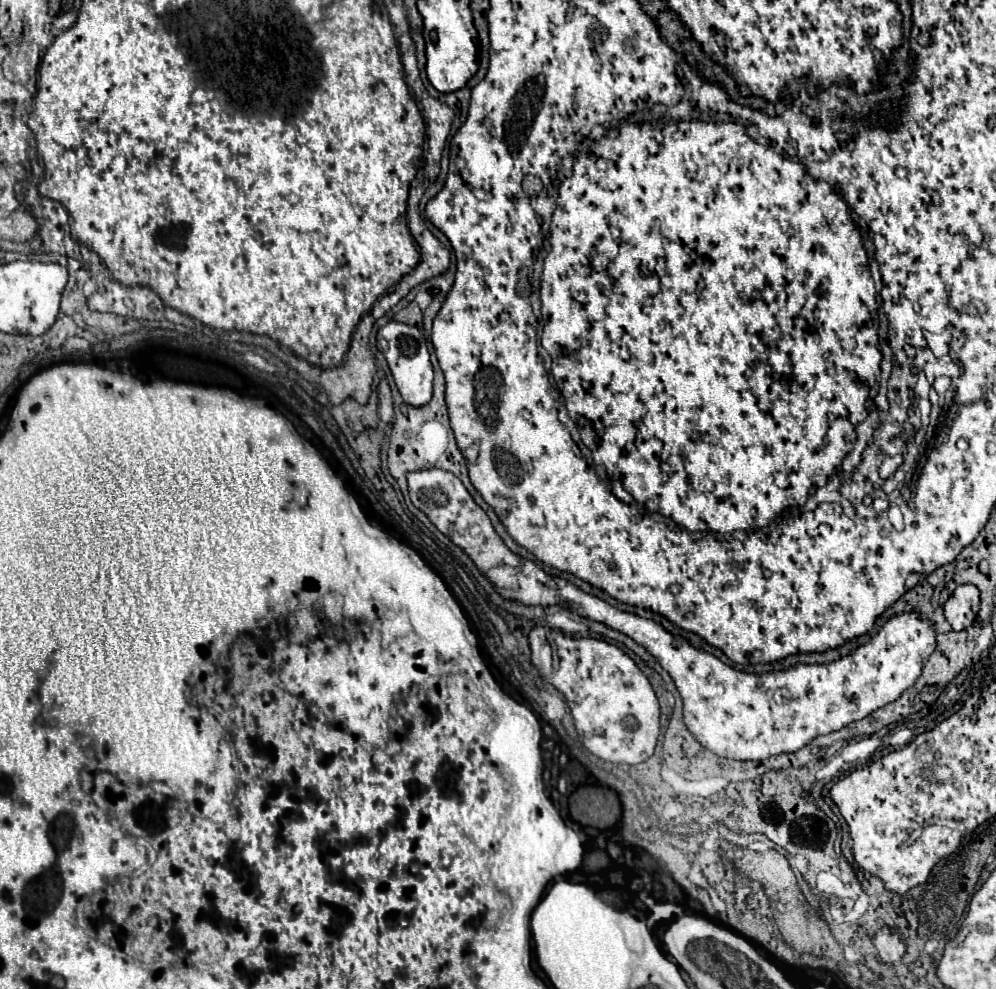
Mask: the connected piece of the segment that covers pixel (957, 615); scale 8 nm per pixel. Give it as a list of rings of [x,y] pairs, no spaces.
[[[972,584],[958,586],[948,602],[944,604],[946,620],[952,624],[952,630],[964,630],[972,626],[980,610],[980,590]]]

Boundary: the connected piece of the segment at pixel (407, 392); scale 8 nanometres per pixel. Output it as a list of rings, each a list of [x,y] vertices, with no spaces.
[[[388,322],[386,326],[378,330],[378,338],[386,340],[386,348],[382,354],[388,362],[388,368],[392,372],[392,378],[404,402],[410,406],[428,404],[428,400],[432,398],[432,376],[434,374],[432,374],[432,362],[430,362],[424,334],[418,328],[402,324],[402,322]]]

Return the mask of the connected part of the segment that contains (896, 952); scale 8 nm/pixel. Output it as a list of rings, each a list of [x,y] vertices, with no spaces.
[[[884,928],[874,936],[874,946],[878,950],[878,960],[880,962],[898,962],[904,952],[906,944],[900,940],[900,932],[892,928]]]

